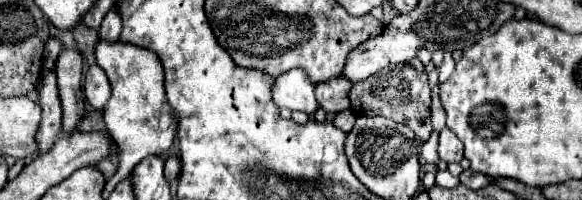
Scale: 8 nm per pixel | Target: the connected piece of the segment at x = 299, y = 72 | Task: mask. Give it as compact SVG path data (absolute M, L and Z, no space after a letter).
M290 69L288 73L276 77L272 97L278 107L304 111L308 115L314 115L320 107L314 95L314 85L310 77L304 73L304 69Z

